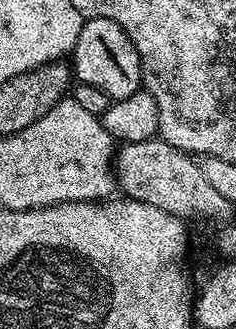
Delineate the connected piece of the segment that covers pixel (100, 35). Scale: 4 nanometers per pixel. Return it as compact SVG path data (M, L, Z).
M88 19L84 22L81 33L77 37L77 45L73 52L73 75L78 82L85 85L97 85L111 100L124 99L134 91L140 90L143 82L143 70L137 49L133 41L117 25L108 19Z

